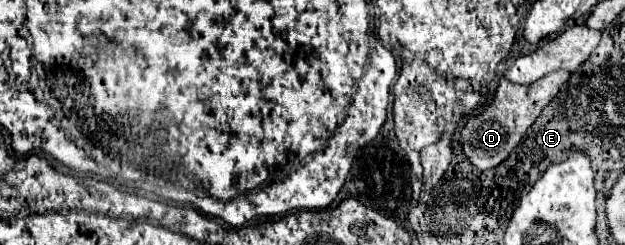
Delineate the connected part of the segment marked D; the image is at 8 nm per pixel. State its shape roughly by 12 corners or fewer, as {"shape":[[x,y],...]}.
{"shape":[[500,79],[492,103],[468,115],[456,143],[480,171],[510,155],[568,81]]}

